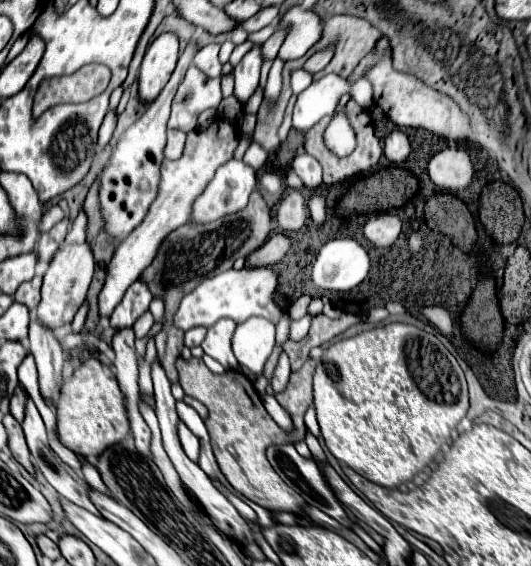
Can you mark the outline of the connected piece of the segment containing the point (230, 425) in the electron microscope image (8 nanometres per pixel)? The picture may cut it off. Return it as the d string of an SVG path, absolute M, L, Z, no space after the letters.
M178 357L176 369L180 375L180 385L186 395L198 399L204 403L210 411L206 427L212 439L212 449L216 455L216 461L220 465L220 471L228 479L228 483L242 493L246 499L254 501L256 505L270 509L270 511L288 511L298 517L304 517L310 521L310 517L304 513L304 499L294 493L272 469L272 465L266 459L266 447L270 445L294 445L300 439L306 437L306 425L304 425L304 413L312 405L312 375L314 375L314 359L308 359L304 367L290 375L290 383L284 393L278 393L278 403L290 413L294 429L286 431L268 415L268 411L262 405L260 395L256 393L254 385L248 377L244 377L238 371L226 371L224 375L214 375L202 359L182 359Z

